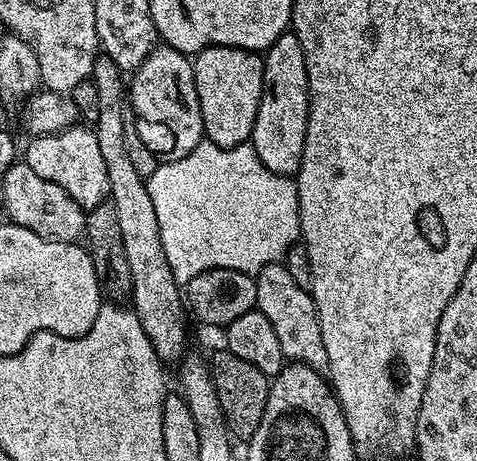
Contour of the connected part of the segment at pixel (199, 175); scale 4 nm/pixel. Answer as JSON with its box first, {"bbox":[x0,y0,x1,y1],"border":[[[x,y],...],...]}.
{"bbox":[146,139,302,283],"border":[[[203,139],[192,152],[184,155],[184,159],[163,160],[146,186],[148,195],[152,195],[152,207],[156,207],[160,243],[164,243],[168,267],[172,267],[172,275],[180,283],[209,269],[231,269],[257,275],[265,265],[281,262],[302,236],[297,184],[291,178],[268,171],[249,143],[222,149]]]}

